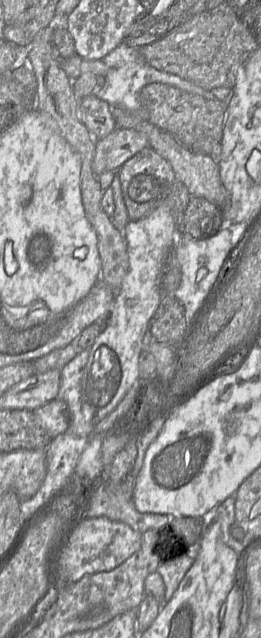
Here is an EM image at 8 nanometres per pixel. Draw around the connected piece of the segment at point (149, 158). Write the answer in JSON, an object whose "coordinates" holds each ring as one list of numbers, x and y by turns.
{"coordinates":[[147,147,128,159,116,172,130,221,140,220,158,207,166,206,173,212,178,224,191,195,185,185,177,179,166,159]]}

